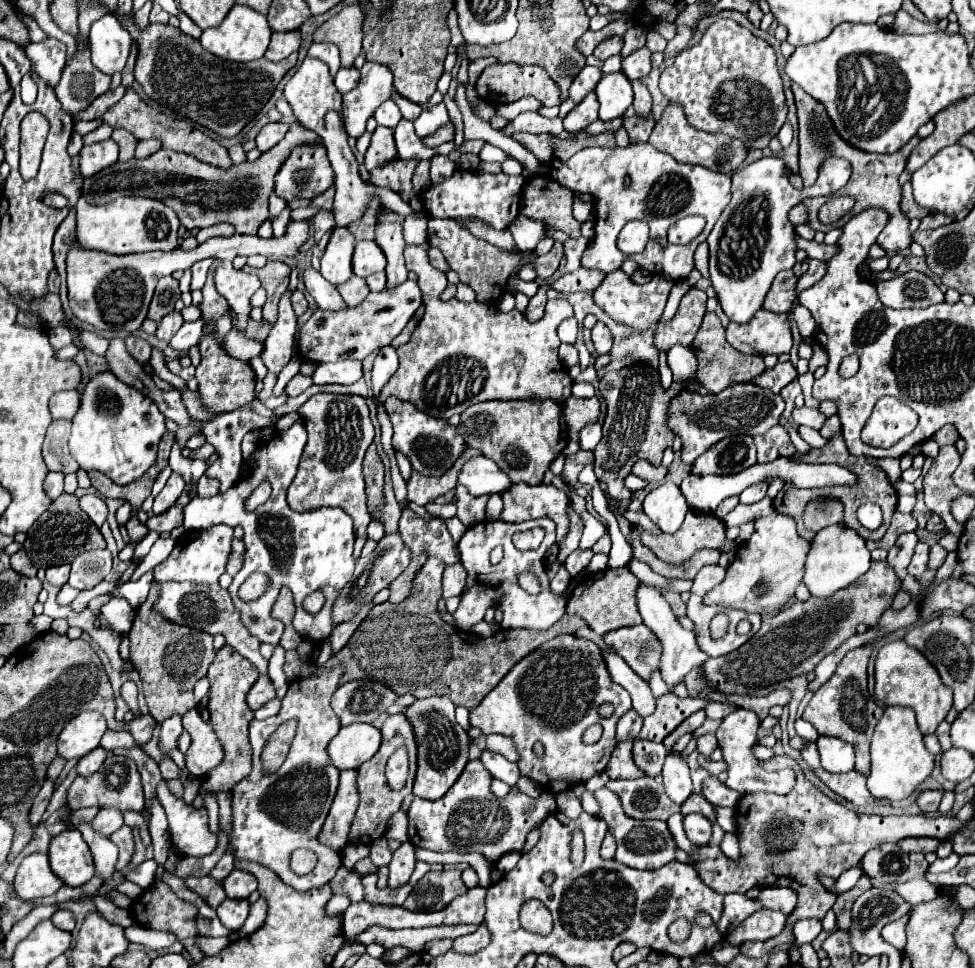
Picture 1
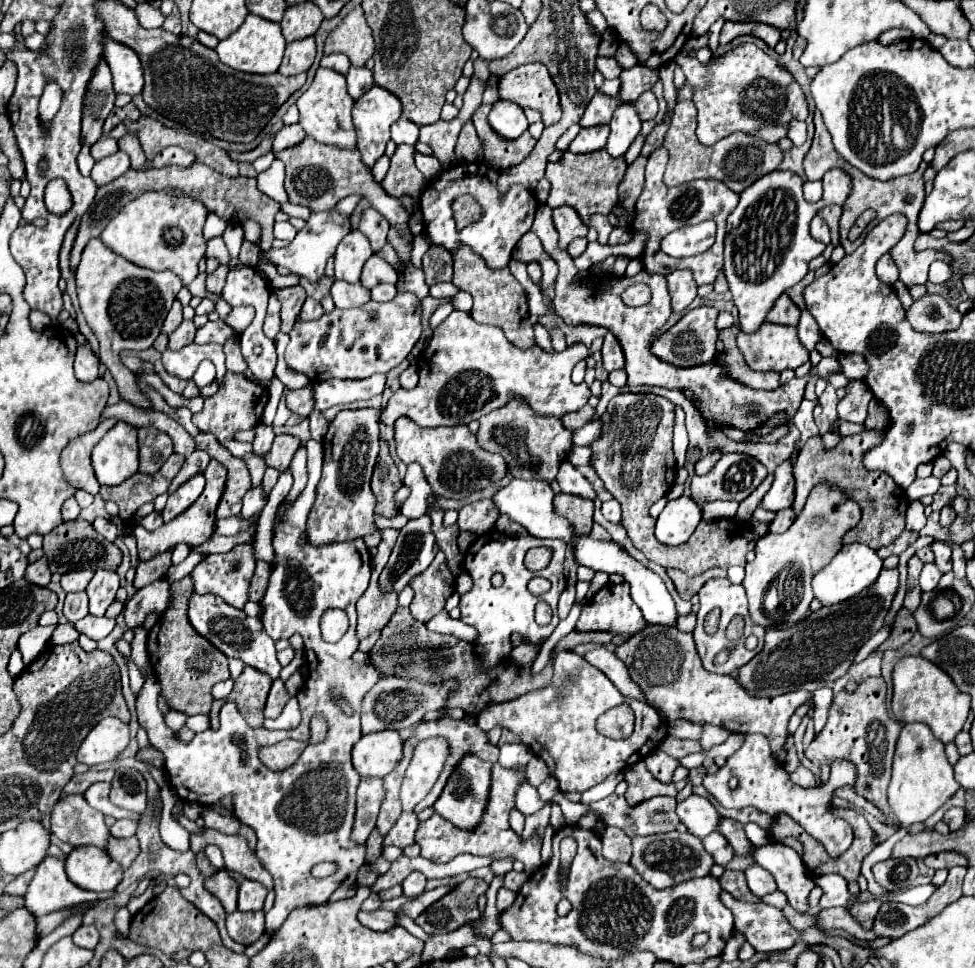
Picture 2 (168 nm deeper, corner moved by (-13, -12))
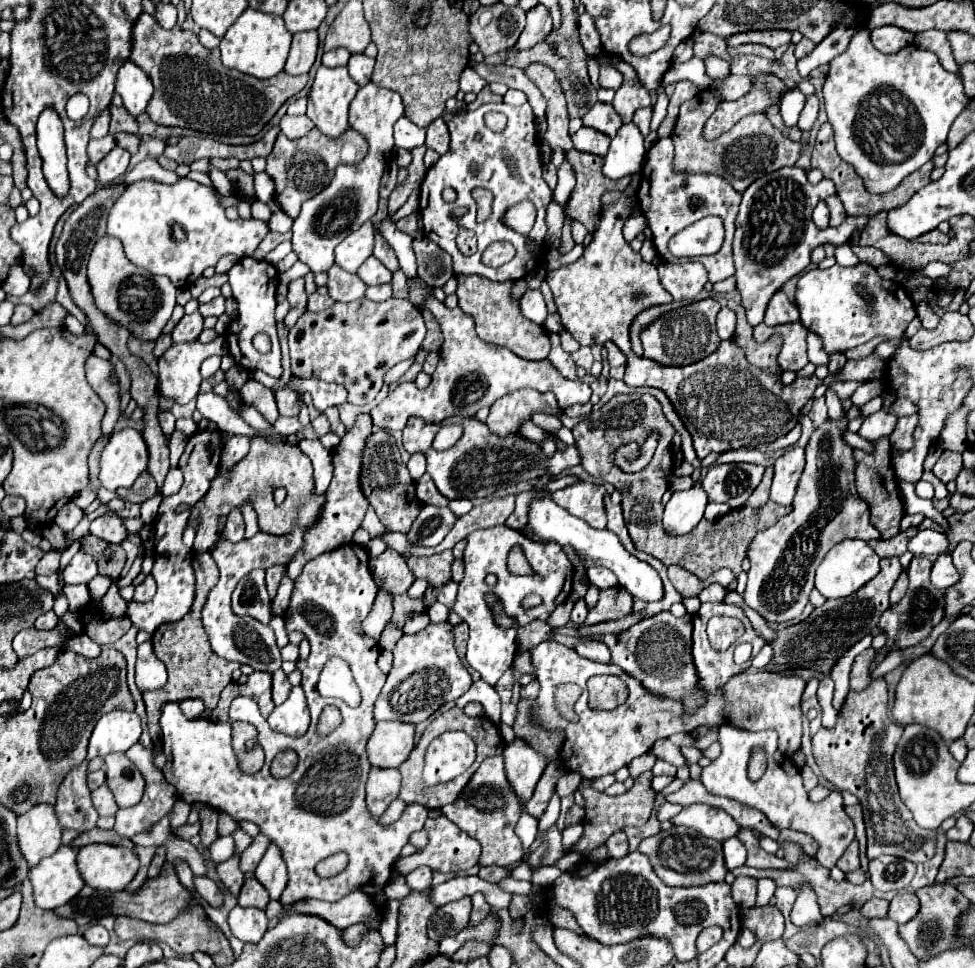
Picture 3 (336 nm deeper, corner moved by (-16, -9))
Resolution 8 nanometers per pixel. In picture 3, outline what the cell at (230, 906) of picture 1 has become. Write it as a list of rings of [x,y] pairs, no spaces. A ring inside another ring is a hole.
[[[234,907],[228,915],[228,925],[234,933],[244,943],[258,943],[262,935],[266,933],[268,919],[262,909],[244,909],[244,907]]]

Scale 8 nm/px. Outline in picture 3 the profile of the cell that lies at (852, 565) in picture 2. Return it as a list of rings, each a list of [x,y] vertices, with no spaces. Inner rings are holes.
[[[848,539],[848,541],[834,545],[834,549],[828,551],[824,561],[816,569],[814,587],[826,599],[840,599],[840,597],[848,597],[854,591],[858,591],[862,585],[866,585],[870,579],[874,579],[878,575],[878,571],[880,571],[880,557],[870,549],[870,545],[860,539]]]

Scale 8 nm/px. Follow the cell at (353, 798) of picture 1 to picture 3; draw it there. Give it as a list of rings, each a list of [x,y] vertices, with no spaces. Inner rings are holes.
[[[372,767],[366,785],[366,805],[372,817],[380,817],[384,809],[398,797],[400,791],[400,771],[398,769],[378,769]]]

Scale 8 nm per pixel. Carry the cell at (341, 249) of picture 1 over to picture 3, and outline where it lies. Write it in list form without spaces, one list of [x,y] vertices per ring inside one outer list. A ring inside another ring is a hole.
[[[366,221],[358,231],[350,233],[336,247],[336,263],[342,269],[356,273],[356,269],[372,255],[372,249],[374,249],[374,225],[372,221]]]

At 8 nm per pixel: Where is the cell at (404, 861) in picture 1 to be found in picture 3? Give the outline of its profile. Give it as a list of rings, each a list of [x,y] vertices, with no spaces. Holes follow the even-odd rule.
[[[418,867],[416,871],[412,871],[412,873],[406,877],[406,881],[408,881],[408,887],[410,887],[412,891],[424,891],[424,889],[428,889],[428,887],[432,885],[432,869],[428,869],[428,867]]]

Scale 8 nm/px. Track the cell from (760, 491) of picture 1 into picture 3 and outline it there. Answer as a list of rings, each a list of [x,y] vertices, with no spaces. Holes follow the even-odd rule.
[[[794,447],[786,451],[774,463],[774,481],[770,489],[770,499],[780,505],[792,505],[796,483],[804,469],[804,449]]]

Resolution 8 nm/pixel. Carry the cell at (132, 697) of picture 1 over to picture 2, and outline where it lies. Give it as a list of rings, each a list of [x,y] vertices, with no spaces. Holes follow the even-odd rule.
[[[143,626],[133,628],[133,640],[131,640],[131,660],[143,674],[143,670],[149,668],[149,654],[147,654],[147,632]]]

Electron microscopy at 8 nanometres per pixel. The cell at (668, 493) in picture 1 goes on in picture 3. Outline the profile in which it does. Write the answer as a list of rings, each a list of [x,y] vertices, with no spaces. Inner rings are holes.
[[[702,487],[672,493],[664,509],[664,531],[670,535],[690,533],[702,519],[708,497]]]

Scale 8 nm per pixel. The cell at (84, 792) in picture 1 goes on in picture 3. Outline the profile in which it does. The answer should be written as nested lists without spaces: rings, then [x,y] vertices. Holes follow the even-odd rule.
[[[112,753],[106,757],[106,785],[116,797],[118,807],[136,805],[144,795],[144,777],[126,753]]]

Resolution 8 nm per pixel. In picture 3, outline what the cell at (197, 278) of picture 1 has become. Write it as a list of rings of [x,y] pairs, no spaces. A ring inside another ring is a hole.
[[[220,295],[220,297],[212,299],[212,301],[206,303],[206,305],[200,305],[200,313],[202,313],[202,317],[210,317],[210,315],[220,317],[220,315],[224,313],[224,301],[226,301],[226,299]]]

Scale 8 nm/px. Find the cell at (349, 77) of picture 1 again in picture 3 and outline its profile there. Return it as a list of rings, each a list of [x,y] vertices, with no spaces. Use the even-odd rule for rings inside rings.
[[[364,53],[352,55],[350,61],[348,61],[350,77],[352,77],[360,87],[364,87],[364,85],[370,81],[372,69],[374,69],[374,59],[372,59],[372,57],[366,57]]]

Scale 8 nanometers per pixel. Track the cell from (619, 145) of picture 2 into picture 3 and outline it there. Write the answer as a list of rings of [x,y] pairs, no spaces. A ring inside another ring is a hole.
[[[634,123],[622,125],[618,135],[612,139],[610,151],[604,159],[602,173],[608,179],[622,179],[626,175],[636,175],[642,171],[646,161],[644,137]]]

